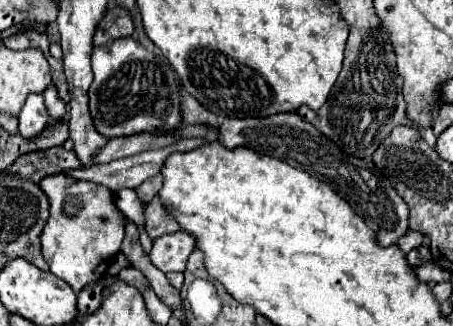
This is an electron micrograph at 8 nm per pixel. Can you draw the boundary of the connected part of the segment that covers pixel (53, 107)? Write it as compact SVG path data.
M55 84L53 86L47 86L47 90L43 92L43 98L45 98L45 108L47 108L51 120L63 120L65 114L67 114L67 110L65 110L63 100L57 94Z

